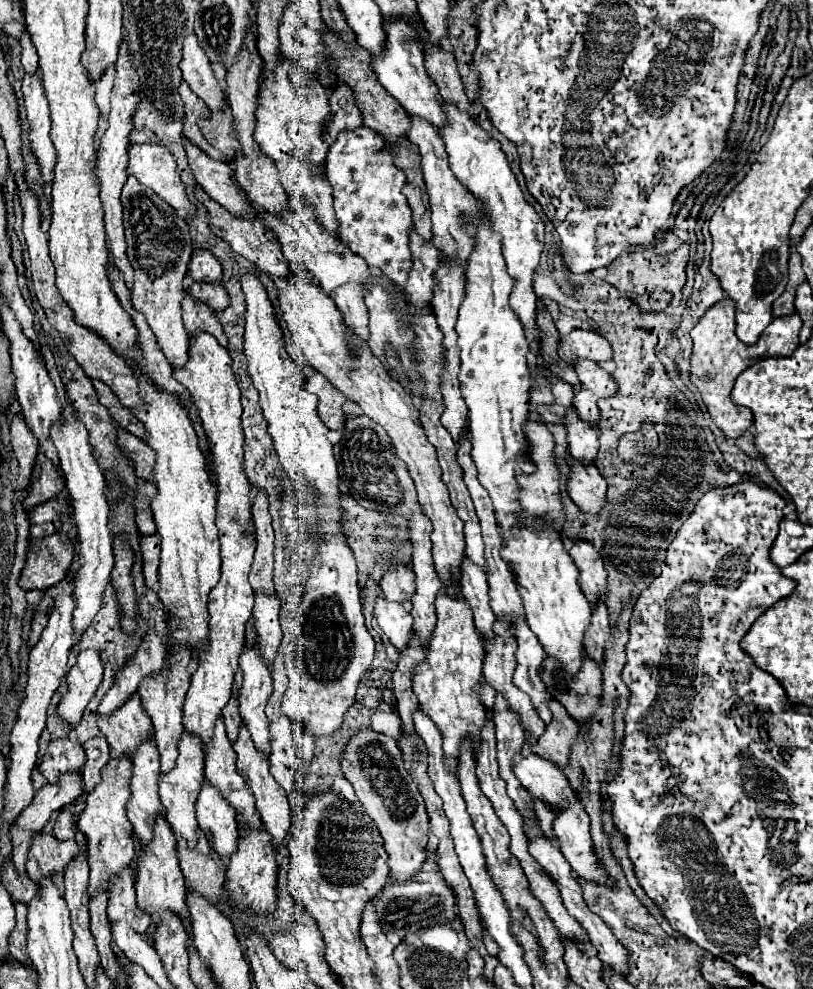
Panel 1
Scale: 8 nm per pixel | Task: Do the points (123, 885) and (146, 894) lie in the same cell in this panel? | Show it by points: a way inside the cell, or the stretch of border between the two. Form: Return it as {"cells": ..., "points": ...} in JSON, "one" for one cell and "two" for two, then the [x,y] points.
{"cells":"two","points":[[135,869],[136,881],[134,886],[136,889],[137,905],[145,913],[148,913],[152,917],[152,922],[154,924]]}

